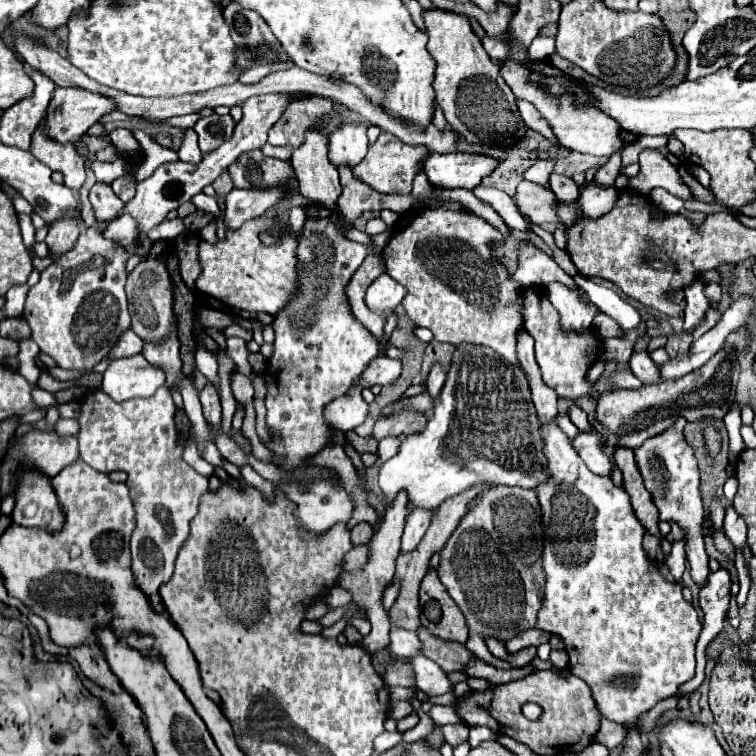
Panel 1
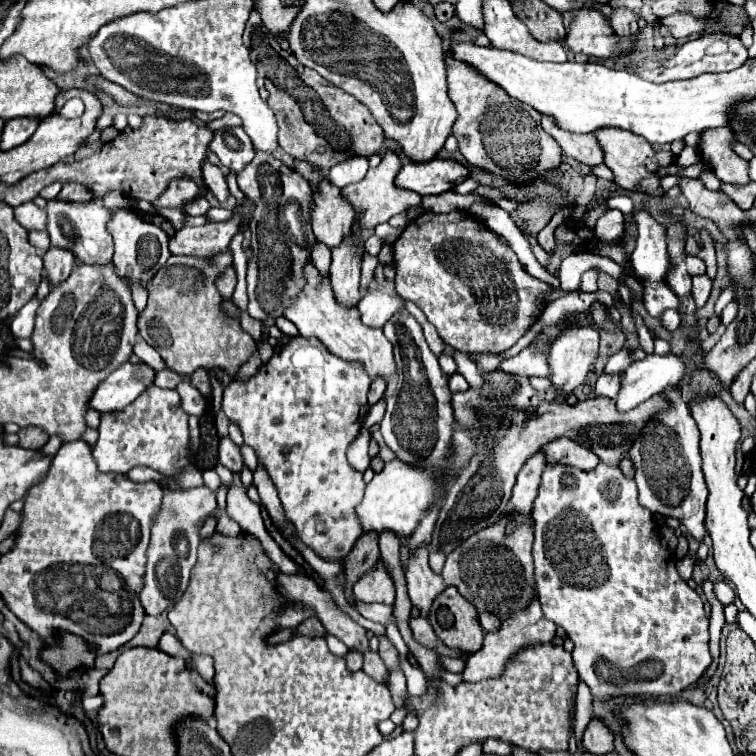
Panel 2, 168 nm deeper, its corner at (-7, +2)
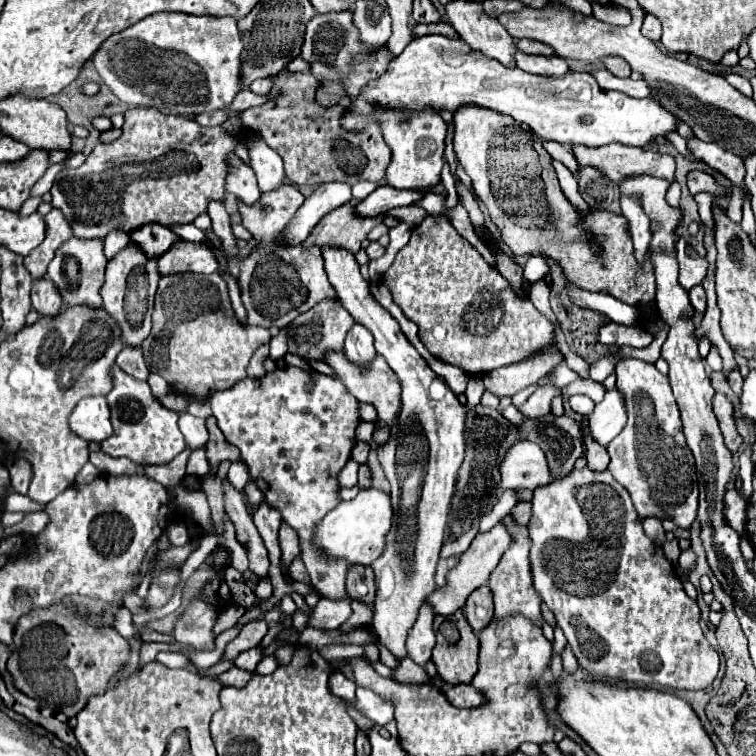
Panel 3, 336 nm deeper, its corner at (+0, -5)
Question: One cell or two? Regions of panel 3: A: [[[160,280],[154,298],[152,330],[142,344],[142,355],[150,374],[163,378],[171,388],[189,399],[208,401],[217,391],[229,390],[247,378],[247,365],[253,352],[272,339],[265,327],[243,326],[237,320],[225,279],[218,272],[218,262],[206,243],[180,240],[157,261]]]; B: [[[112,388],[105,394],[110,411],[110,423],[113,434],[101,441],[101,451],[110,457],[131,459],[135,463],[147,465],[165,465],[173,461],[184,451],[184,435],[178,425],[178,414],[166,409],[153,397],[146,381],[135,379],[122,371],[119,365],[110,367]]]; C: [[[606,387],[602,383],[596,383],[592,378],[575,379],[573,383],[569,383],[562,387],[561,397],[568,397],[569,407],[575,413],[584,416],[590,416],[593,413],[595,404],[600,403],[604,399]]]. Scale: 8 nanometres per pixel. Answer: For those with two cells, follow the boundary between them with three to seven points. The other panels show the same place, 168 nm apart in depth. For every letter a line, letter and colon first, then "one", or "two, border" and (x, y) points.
A: two, border (217, 272), (208, 274), (193, 272), (173, 273), (160, 277)
B: one
C: two, border (568, 398), (572, 394), (584, 394), (596, 403)

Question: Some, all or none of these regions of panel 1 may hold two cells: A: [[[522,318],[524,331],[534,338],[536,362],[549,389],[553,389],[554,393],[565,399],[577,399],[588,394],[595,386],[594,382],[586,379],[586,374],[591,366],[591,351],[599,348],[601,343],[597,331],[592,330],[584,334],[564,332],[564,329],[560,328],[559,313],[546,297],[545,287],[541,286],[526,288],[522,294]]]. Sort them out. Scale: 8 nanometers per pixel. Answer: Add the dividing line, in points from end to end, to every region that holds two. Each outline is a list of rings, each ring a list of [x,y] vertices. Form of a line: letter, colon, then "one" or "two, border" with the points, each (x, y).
A: one

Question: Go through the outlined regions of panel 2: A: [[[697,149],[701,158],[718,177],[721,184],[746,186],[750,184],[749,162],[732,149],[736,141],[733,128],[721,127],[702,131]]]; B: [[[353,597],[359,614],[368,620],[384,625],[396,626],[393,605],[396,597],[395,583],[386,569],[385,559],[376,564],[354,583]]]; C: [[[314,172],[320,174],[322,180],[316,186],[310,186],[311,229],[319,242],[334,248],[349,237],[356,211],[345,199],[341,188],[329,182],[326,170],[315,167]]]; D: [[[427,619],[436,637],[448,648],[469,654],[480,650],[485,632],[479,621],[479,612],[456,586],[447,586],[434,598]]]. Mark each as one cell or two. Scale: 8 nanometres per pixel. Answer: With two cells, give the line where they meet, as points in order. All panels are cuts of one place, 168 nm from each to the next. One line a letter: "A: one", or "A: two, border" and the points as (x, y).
A: one
B: two, border (356, 600), (374, 602), (392, 605)
C: one
D: one

